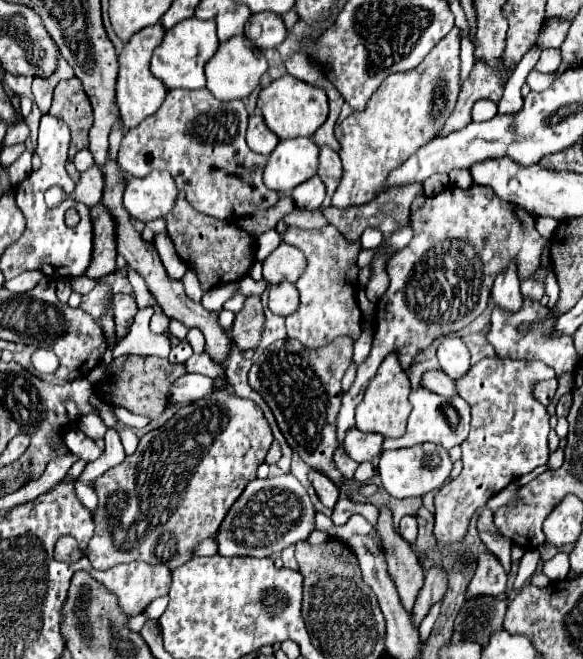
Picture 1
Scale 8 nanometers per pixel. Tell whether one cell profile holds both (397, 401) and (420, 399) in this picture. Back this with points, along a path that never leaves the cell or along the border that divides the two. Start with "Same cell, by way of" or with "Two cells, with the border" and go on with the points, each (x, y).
Two cells, with the border (384, 439), (395, 439), (400, 438), (402, 435), (405, 435), (408, 417), (412, 410), (412, 406), (410, 405), (408, 399), (409, 394), (412, 390)

